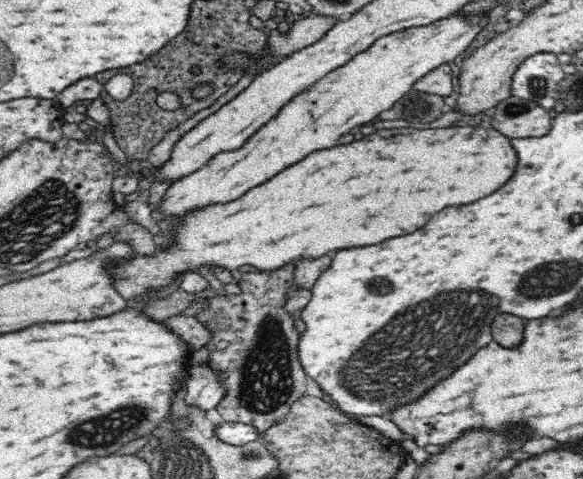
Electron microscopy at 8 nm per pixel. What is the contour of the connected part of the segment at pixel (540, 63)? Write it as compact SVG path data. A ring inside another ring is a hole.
M537 52L525 59L520 67L517 67L511 80L511 96L515 96L530 102L538 103L546 110L553 108L559 97L559 81L565 77L562 65L557 59L557 54L551 52Z

